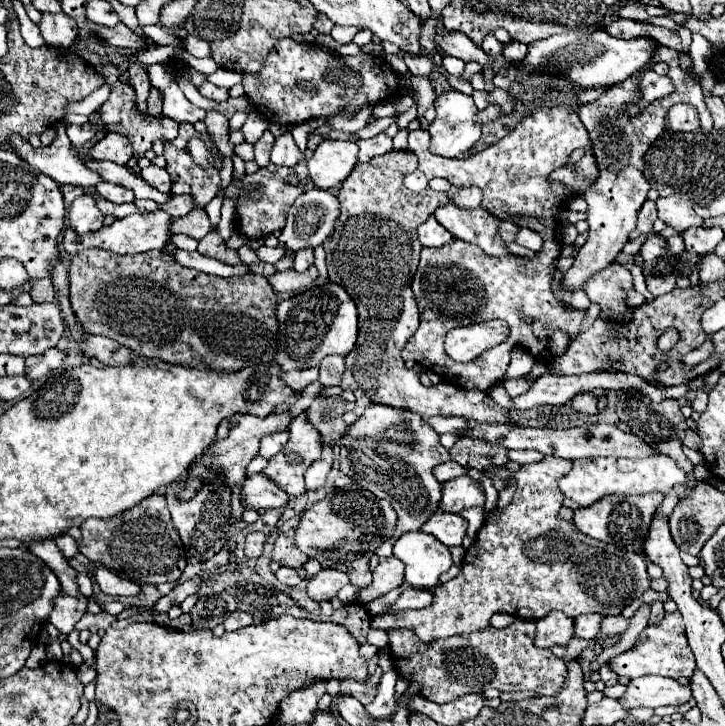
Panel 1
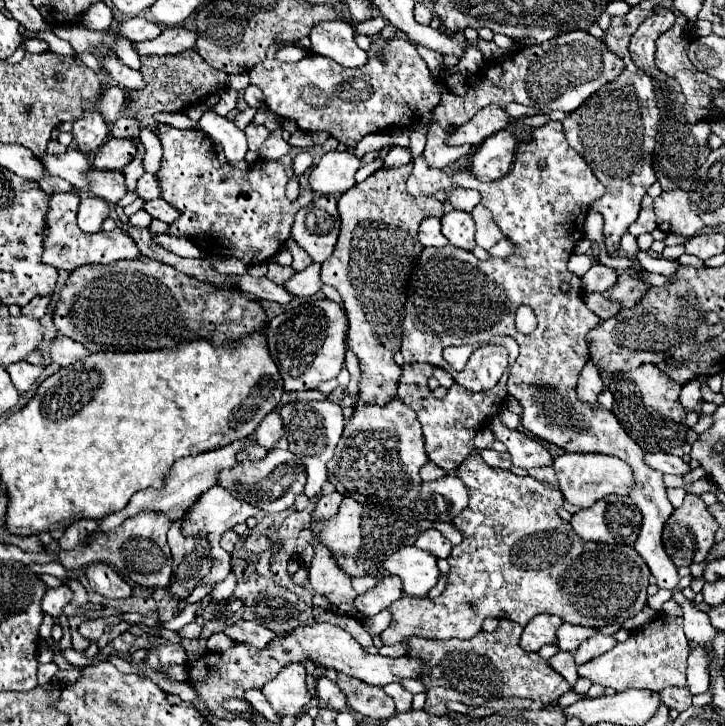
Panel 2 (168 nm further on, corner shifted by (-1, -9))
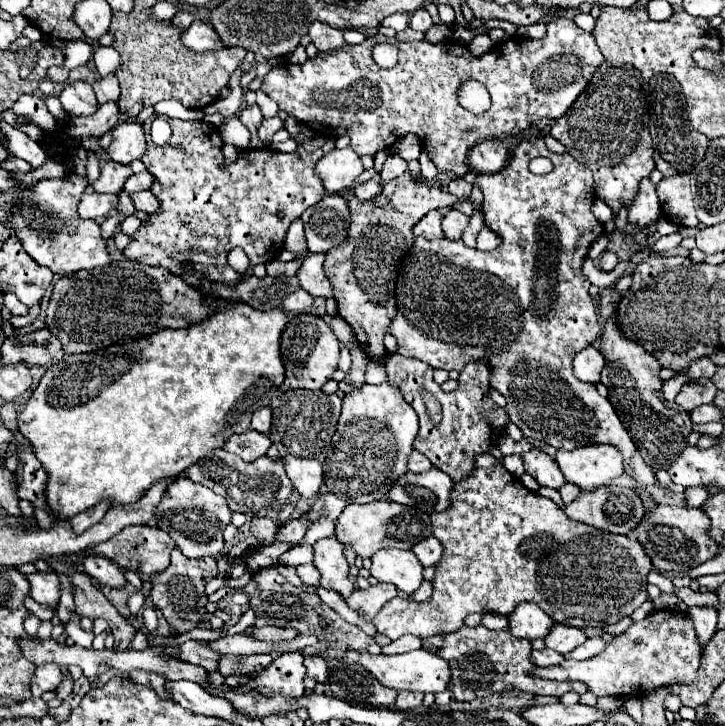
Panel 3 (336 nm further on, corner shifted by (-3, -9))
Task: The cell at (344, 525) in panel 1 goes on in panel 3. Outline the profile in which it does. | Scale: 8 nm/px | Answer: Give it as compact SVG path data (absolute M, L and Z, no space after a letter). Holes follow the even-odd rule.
M377 500L371 504L349 504L339 516L337 528L335 528L337 540L343 546L353 548L357 556L361 558L371 558L371 554L375 554L377 550L385 546L411 550L415 542L419 542L421 538L429 538L431 534L433 534L433 526L431 526L431 518L427 512L415 510L413 506L395 504L389 500Z

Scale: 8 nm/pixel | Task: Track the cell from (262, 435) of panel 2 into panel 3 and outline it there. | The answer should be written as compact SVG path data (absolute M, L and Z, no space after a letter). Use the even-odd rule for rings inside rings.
M259 408L251 418L251 428L267 434L269 426L271 426L271 410L269 408Z

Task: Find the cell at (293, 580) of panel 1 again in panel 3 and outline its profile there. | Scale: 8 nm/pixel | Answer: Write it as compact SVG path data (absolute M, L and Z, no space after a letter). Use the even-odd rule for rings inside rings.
M313 564L297 566L297 574L299 574L299 578L303 580L305 586L315 586L315 588L319 588L319 572L315 570Z

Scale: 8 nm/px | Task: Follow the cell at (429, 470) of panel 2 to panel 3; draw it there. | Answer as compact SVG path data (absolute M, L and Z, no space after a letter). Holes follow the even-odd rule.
M413 450L413 452L409 454L409 458L407 458L407 468L409 468L411 472L423 472L423 470L431 470L431 462L429 462L427 456L423 456L421 452Z

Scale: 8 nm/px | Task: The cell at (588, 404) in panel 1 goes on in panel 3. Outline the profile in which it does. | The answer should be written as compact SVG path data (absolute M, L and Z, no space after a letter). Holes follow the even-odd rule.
M585 348L583 352L579 352L575 356L575 362L573 362L573 370L575 370L575 376L583 382L591 382L591 384L597 384L599 382L599 372L603 370L603 354L597 350L597 348Z

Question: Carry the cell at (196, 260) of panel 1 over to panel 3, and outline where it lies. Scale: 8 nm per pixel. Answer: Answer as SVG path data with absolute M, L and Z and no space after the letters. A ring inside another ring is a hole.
M297 290L297 292L289 294L289 296L283 300L283 310L291 312L291 314L307 312L311 306L313 306L313 296L307 294L305 290Z

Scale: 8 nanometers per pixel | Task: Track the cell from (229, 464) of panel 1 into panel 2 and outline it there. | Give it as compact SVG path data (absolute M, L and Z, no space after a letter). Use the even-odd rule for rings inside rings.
M249 436L249 438L241 438L241 440L235 440L231 442L229 446L223 446L223 448L217 448L217 450L211 450L211 452L203 452L203 454L197 454L197 456L189 456L189 458L181 458L173 464L173 470L169 474L169 482L165 484L165 490L143 490L143 492L137 492L131 502L117 514L109 514L109 518L103 518L101 524L99 524L99 530L111 530L111 528L117 528L125 518L131 518L143 510L159 510L159 512L165 512L169 516L169 520L179 520L185 516L185 512L213 486L217 486L217 480L219 480L219 474L223 470L231 470L239 464L237 460L237 454L249 446L255 444L255 438Z

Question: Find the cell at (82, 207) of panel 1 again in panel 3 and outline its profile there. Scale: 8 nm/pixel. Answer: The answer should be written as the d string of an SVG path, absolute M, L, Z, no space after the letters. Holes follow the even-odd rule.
M85 192L79 202L79 216L81 218L99 218L105 216L109 210L117 208L119 196L117 194L99 194L99 192Z

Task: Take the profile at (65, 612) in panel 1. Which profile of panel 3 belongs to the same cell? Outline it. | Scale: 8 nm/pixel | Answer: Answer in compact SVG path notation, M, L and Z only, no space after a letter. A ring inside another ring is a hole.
M33 572L25 576L31 590L29 596L41 604L57 604L59 602L59 578L55 572Z

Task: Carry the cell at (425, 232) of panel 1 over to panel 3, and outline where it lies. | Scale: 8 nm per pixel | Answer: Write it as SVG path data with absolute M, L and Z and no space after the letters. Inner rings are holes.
M431 210L425 214L425 218L421 218L415 226L413 226L413 234L415 236L423 236L427 240L435 240L435 238L443 238L443 230L441 230L441 218L443 212L439 210Z

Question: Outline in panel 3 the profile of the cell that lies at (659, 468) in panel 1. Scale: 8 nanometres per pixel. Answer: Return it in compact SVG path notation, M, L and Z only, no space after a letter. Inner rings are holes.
M593 444L571 452L557 452L555 462L567 482L577 484L581 490L599 488L623 474L623 456L611 444Z

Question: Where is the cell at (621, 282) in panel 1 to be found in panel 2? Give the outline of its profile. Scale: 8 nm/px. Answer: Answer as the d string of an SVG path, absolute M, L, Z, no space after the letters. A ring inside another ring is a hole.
M593 264L591 270L581 278L581 288L583 292L607 292L617 284L617 272L609 266L603 264Z

